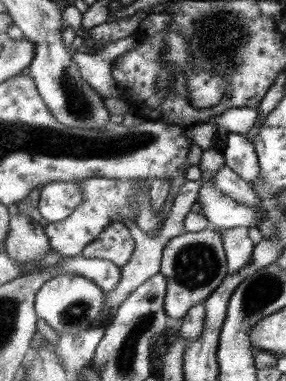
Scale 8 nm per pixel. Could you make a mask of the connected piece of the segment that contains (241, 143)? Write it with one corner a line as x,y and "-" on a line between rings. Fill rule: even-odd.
228,133
226,147
221,151
224,165
234,170
240,178
253,184
260,175
258,157
254,143
247,139
247,134

